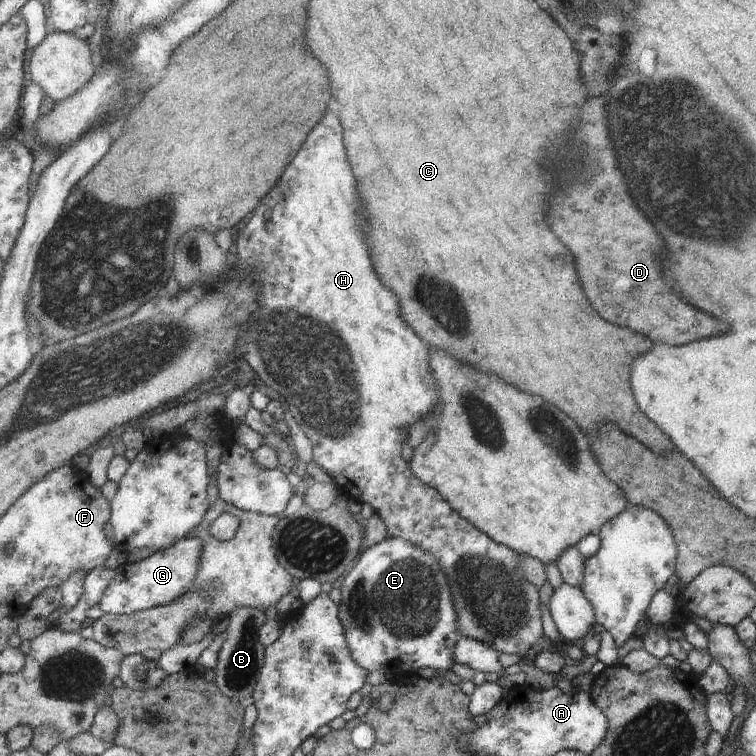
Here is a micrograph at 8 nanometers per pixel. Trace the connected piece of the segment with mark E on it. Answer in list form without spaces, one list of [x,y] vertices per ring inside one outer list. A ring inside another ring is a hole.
[[[387,536],[380,543],[364,548],[355,568],[344,578],[340,592],[340,619],[344,625],[352,657],[365,670],[410,672],[421,668],[433,668],[438,673],[451,670],[455,645],[465,634],[460,631],[459,615],[454,606],[448,576],[441,563],[420,546],[401,537]]]

